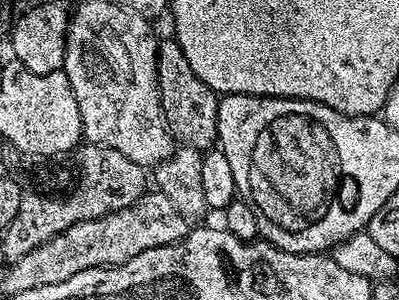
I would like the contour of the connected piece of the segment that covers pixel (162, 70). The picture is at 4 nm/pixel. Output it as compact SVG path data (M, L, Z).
M175 37L161 41L156 48L156 83L160 88L160 103L164 118L168 121L168 131L173 139L183 145L193 146L198 151L207 152L217 145L218 108L220 98L190 68L186 52L178 45Z

